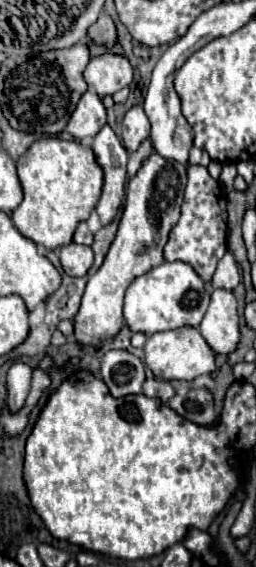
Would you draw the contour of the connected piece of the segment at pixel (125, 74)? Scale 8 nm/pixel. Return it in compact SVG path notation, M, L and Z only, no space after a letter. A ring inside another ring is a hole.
M108 51L90 59L84 69L84 79L100 97L114 95L118 89L130 85L132 67L124 55Z

